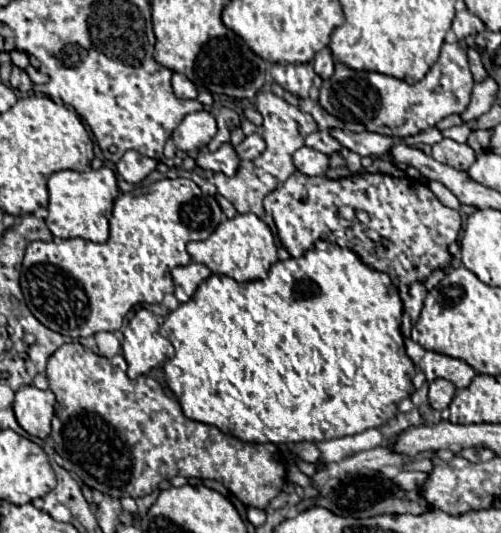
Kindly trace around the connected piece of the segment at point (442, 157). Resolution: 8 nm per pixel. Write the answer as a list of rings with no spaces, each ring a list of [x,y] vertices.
[[[443,139],[433,145],[431,157],[439,163],[447,163],[459,171],[467,171],[475,161],[475,153],[465,143],[455,143],[453,139]]]

